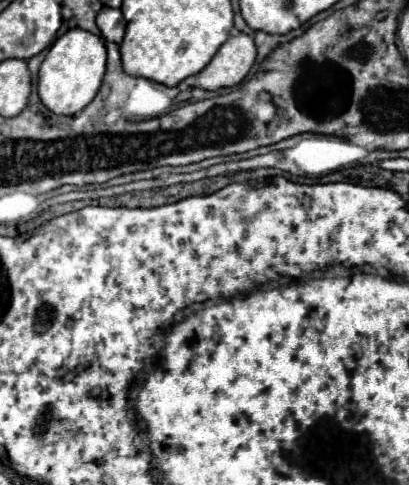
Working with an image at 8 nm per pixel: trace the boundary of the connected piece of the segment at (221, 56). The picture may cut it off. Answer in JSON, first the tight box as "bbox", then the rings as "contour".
{"bbox":[184,33,256,91],"contour":[[[234,33],[212,57],[212,61],[196,75],[190,75],[184,83],[206,91],[222,87],[236,87],[256,61],[256,45],[250,35]]]}

